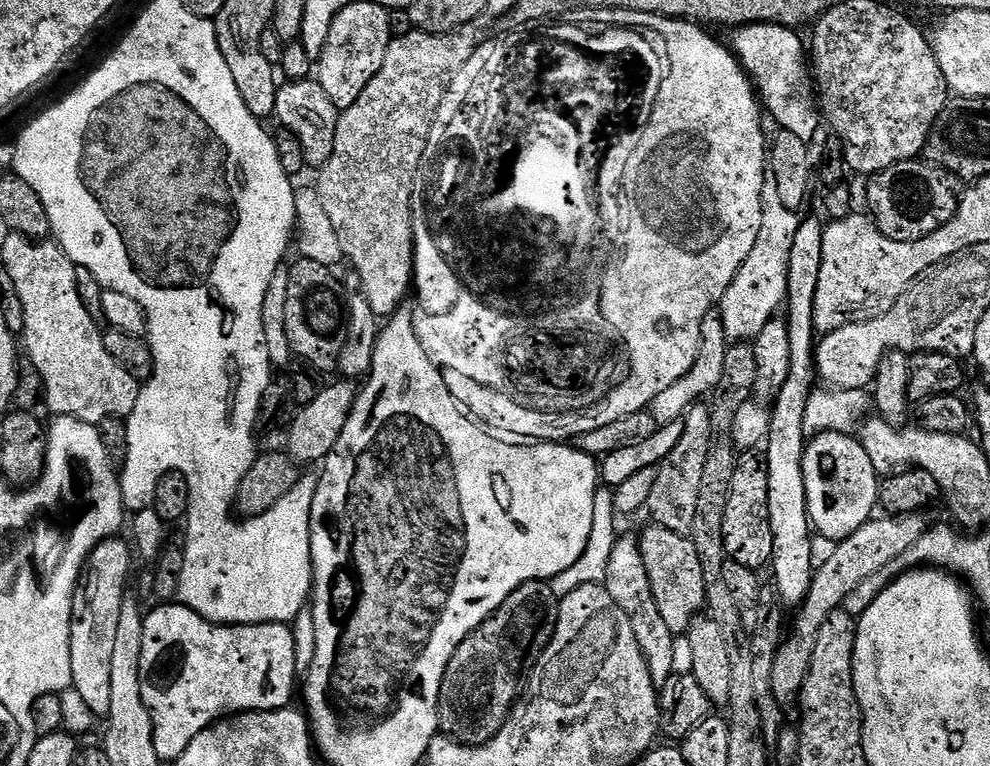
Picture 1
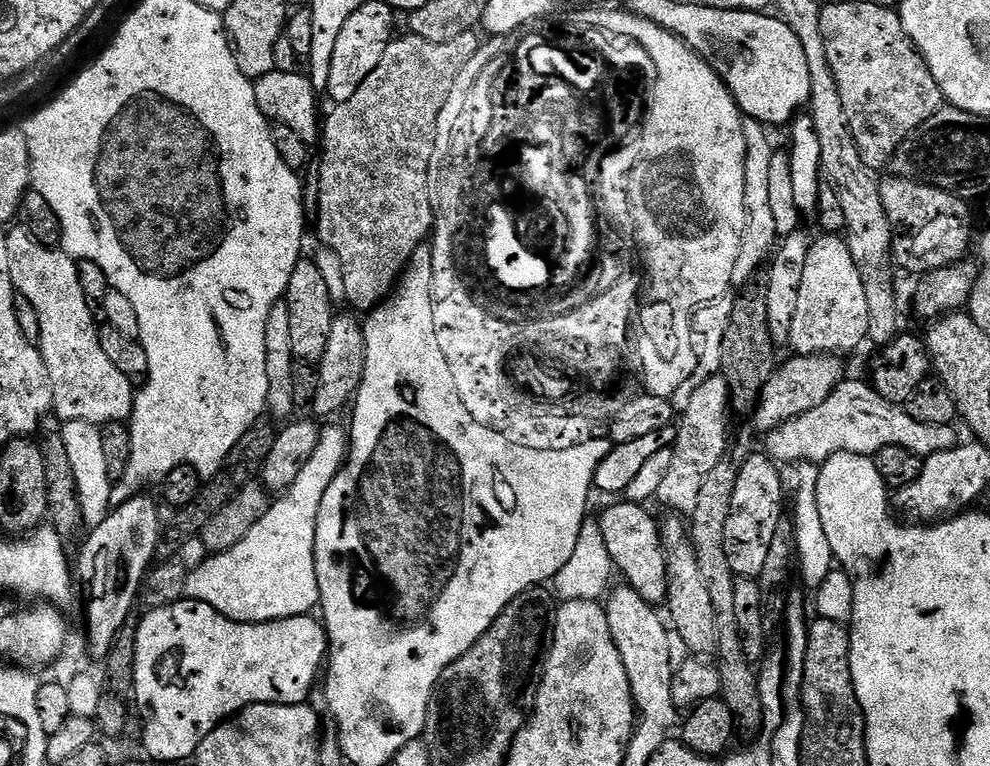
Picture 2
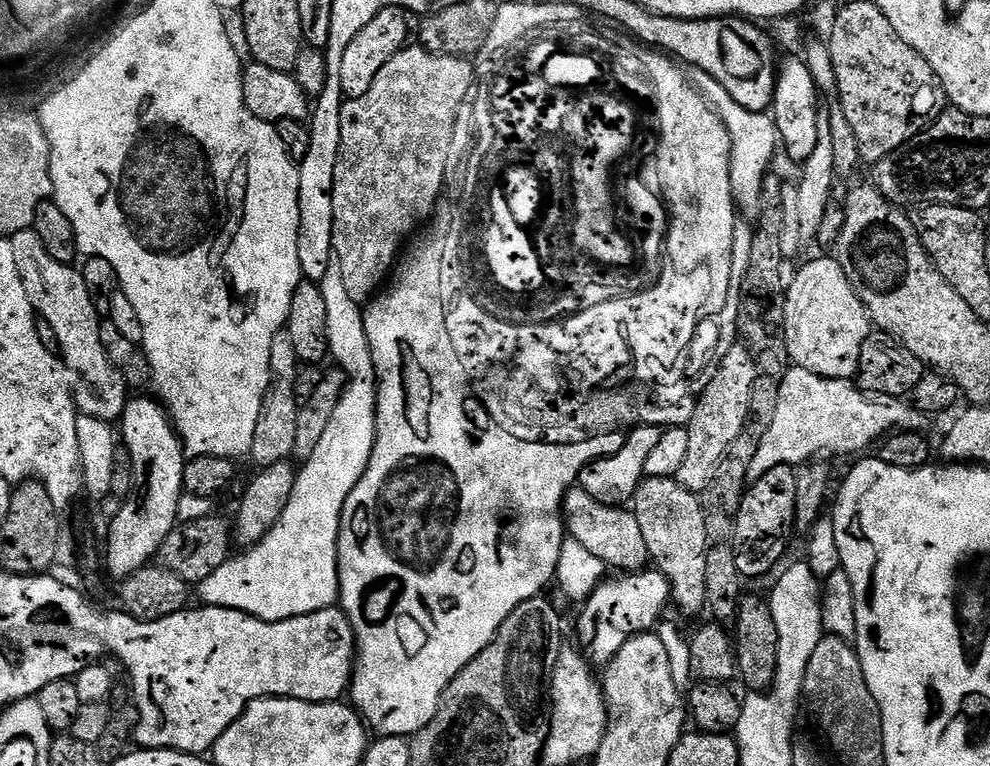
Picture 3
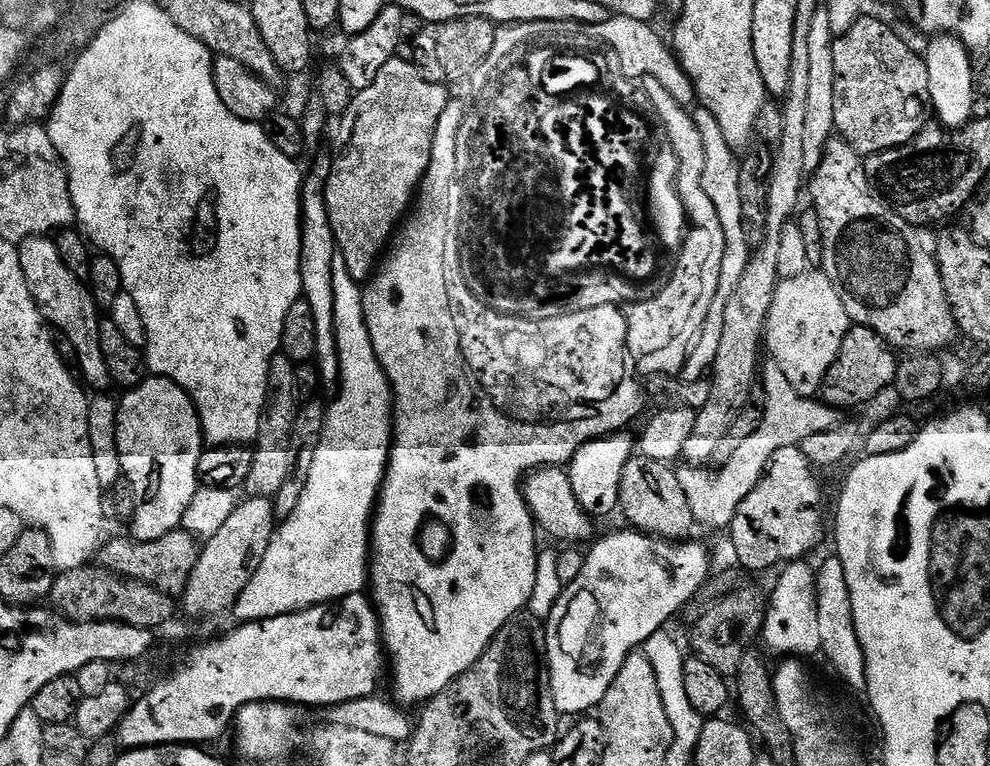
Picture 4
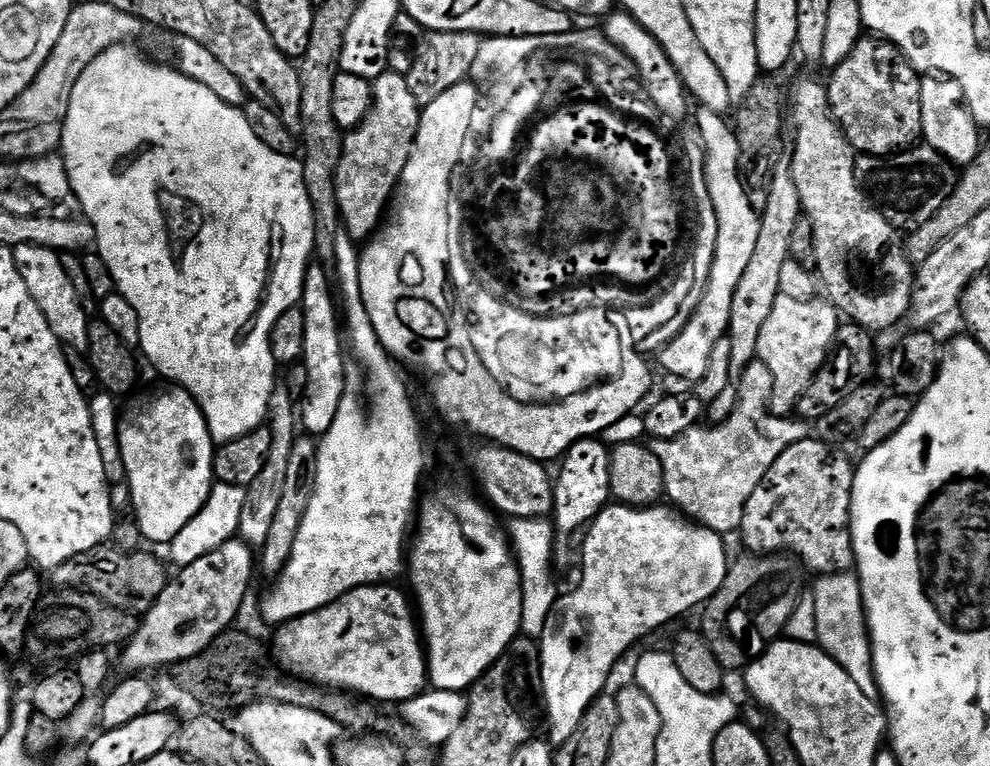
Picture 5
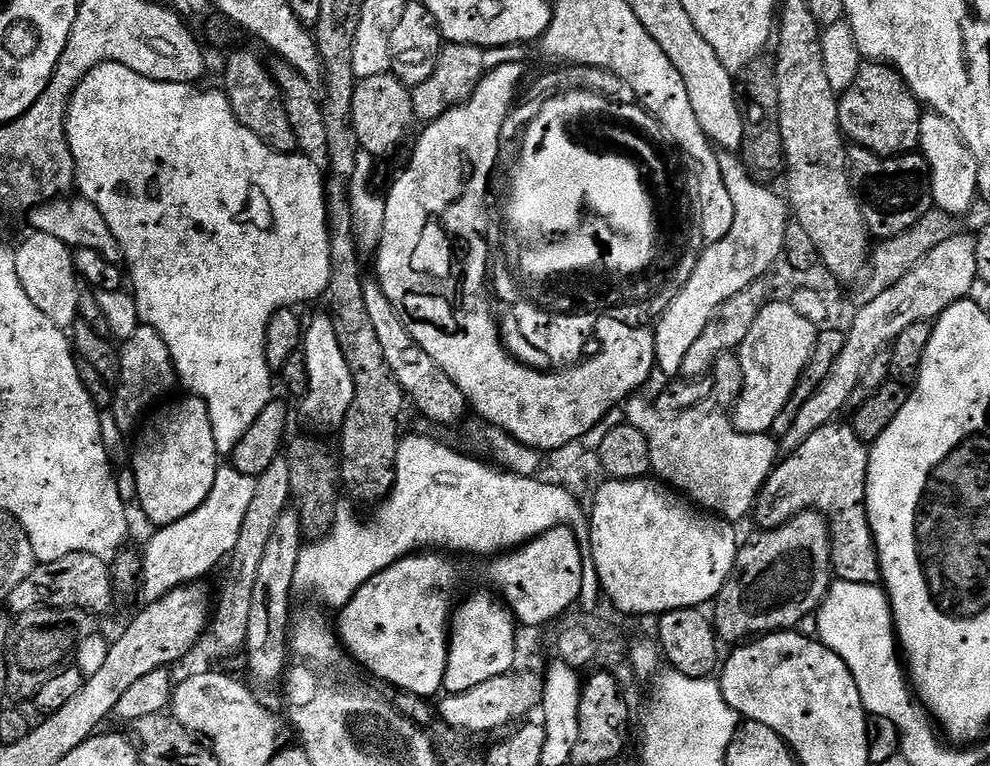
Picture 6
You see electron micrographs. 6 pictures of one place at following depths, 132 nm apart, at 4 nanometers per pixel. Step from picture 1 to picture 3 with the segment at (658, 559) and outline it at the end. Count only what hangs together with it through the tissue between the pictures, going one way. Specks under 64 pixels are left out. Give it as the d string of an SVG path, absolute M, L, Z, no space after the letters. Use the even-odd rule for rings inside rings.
M573 486L564 499L564 523L567 535L577 539L586 550L594 554L595 559L601 560L609 569L624 568L620 570L632 574L649 563L638 518L635 511L627 507L603 504L590 498L584 488Z

